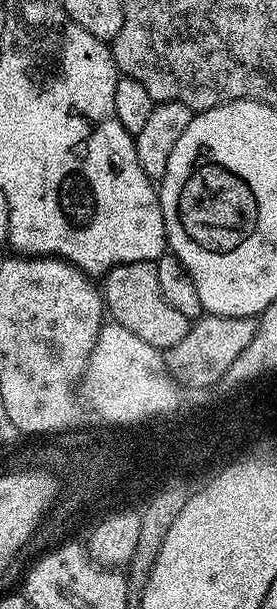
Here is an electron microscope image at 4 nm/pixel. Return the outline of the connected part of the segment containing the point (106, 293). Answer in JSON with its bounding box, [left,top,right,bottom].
[100,260,191,350]

